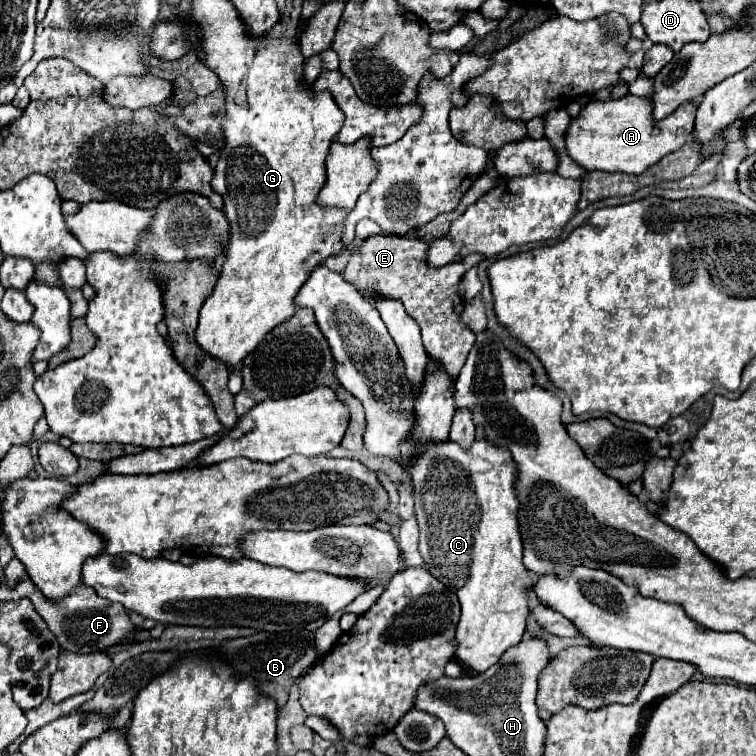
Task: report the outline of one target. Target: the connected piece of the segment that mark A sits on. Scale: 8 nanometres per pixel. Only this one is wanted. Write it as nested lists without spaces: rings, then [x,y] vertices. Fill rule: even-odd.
[[[626,94],[618,100],[594,100],[586,104],[576,118],[566,128],[566,152],[584,170],[604,170],[604,172],[624,172],[642,174],[656,158],[664,158],[672,150],[678,150],[688,140],[694,130],[696,104],[680,106],[664,122],[648,122],[648,98],[638,98]]]

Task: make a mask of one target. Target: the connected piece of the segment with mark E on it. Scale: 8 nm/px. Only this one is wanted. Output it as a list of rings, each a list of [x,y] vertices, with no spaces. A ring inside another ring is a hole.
[[[394,234],[368,236],[366,240],[362,240],[362,244],[354,248],[342,276],[352,286],[356,286],[366,300],[376,294],[400,300],[406,312],[414,320],[418,320],[428,356],[434,362],[438,362],[452,380],[456,380],[460,368],[468,358],[468,352],[476,342],[472,330],[464,330],[464,326],[460,326],[460,314],[464,309],[464,302],[458,294],[458,278],[462,278],[466,270],[470,270],[483,260],[483,255],[473,253],[463,257],[461,262],[452,262],[444,268],[428,268],[426,250],[428,244],[418,238],[406,238]]]

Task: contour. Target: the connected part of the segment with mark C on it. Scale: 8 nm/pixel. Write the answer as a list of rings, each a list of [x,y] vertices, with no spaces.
[[[476,440],[472,444],[470,450],[460,450],[460,446],[456,446],[454,442],[444,442],[444,446],[432,446],[432,450],[428,450],[428,454],[424,454],[424,458],[420,458],[420,462],[416,462],[416,466],[412,466],[412,470],[408,470],[408,474],[412,476],[412,484],[414,484],[414,508],[416,508],[416,518],[418,518],[418,526],[420,526],[420,554],[424,558],[424,566],[430,570],[430,574],[434,578],[438,578],[440,582],[444,582],[444,586],[452,588],[462,604],[462,616],[460,622],[456,626],[456,654],[454,658],[464,664],[470,672],[480,674],[486,672],[490,666],[494,666],[508,648],[516,646],[522,636],[524,636],[524,628],[526,628],[526,618],[528,618],[528,590],[534,584],[534,580],[530,578],[528,570],[522,564],[522,540],[520,540],[520,532],[518,532],[518,522],[516,522],[516,510],[520,508],[520,502],[516,498],[516,490],[514,490],[514,476],[516,476],[516,464],[512,462],[512,454],[508,454],[506,450],[496,450],[496,446],[492,446],[490,442]]]

